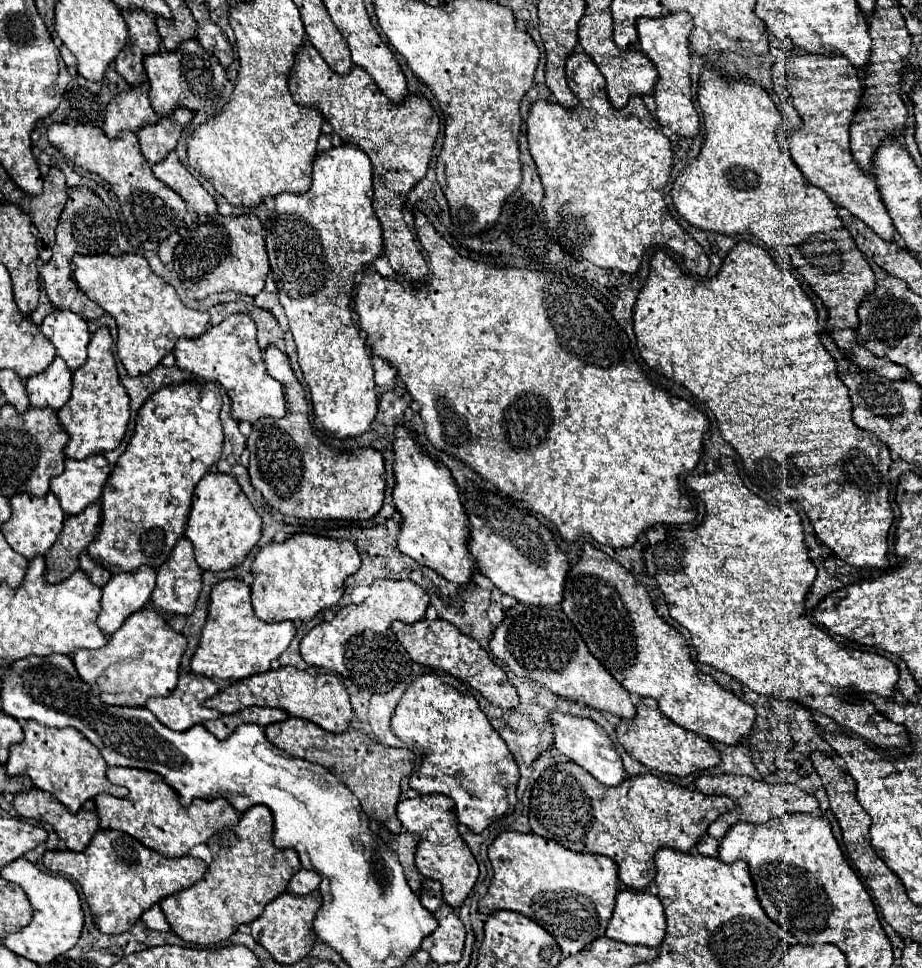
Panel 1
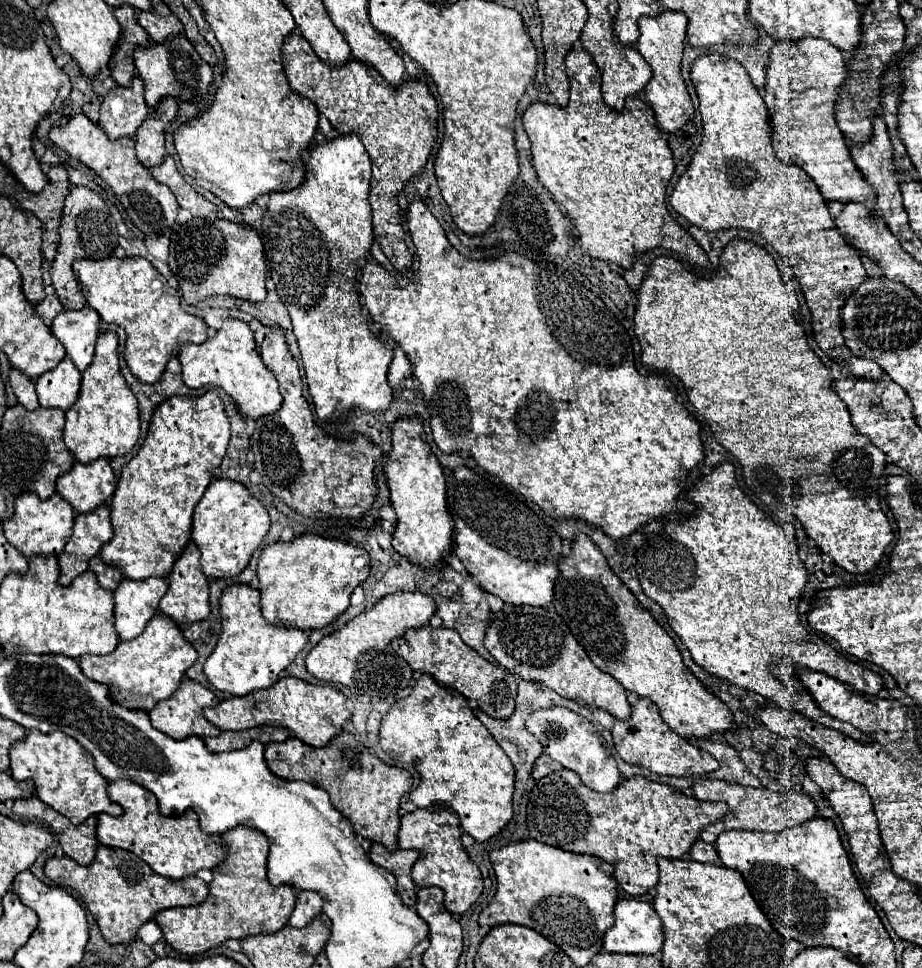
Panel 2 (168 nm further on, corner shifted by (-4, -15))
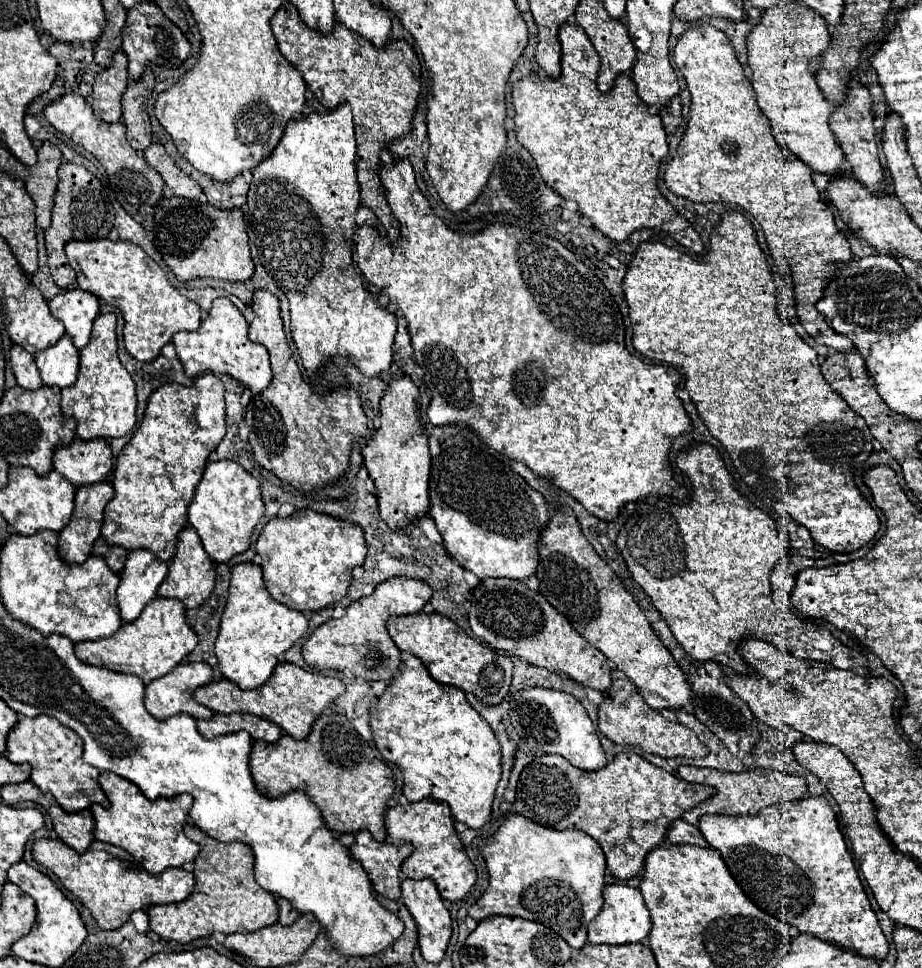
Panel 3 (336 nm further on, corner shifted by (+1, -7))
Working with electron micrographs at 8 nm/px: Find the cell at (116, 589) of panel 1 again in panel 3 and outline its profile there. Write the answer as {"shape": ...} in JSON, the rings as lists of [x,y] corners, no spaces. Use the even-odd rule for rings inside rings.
{"shape":[[[134,550],[128,554],[116,590],[116,604],[124,624],[136,620],[144,606],[156,598],[156,590],[166,574],[168,564],[158,560],[152,552]]]}

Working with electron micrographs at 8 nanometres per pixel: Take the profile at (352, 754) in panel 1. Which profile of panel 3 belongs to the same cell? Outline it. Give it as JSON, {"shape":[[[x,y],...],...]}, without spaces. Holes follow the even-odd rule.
{"shape":[[[326,712],[320,716],[306,740],[294,740],[284,734],[276,744],[266,740],[254,742],[250,764],[254,782],[262,794],[274,798],[286,794],[290,788],[302,788],[314,798],[330,830],[352,834],[370,830],[374,840],[386,840],[384,814],[394,792],[392,768],[374,758],[368,742],[360,738],[342,714]]]}

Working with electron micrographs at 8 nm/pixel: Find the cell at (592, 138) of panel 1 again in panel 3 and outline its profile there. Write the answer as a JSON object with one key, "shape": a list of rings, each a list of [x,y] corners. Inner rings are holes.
{"shape":[[[564,24],[560,28],[560,44],[562,44],[562,74],[558,80],[526,76],[512,88],[512,102],[516,108],[514,116],[516,136],[518,142],[536,160],[540,176],[562,198],[574,200],[578,204],[578,212],[590,218],[594,228],[614,242],[624,242],[634,230],[662,226],[662,232],[672,236],[678,244],[686,242],[684,244],[686,248],[700,254],[704,250],[700,236],[696,234],[694,228],[690,228],[688,220],[682,218],[670,206],[670,202],[660,194],[656,186],[660,162],[668,154],[666,132],[660,116],[648,114],[648,106],[636,94],[636,84],[623,74],[616,78],[610,92],[606,94],[598,92],[596,76],[600,58],[590,38],[578,24]]]}

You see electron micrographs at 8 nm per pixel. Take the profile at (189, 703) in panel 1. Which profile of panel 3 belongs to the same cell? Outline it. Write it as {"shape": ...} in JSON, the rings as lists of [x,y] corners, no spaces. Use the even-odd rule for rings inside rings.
{"shape":[[[182,662],[172,672],[168,672],[162,678],[152,680],[146,686],[146,696],[144,696],[146,710],[158,720],[166,720],[166,718],[172,718],[176,714],[188,714],[196,720],[210,720],[212,712],[208,708],[200,706],[198,702],[194,702],[194,698],[192,698],[196,688],[206,686],[210,682],[212,682],[212,668],[208,664],[204,664],[204,662]]]}

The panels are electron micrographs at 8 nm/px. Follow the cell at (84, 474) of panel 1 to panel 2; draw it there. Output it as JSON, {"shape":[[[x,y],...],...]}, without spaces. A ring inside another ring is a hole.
{"shape":[[[99,458],[91,464],[75,462],[67,474],[57,478],[57,492],[75,508],[77,514],[85,514],[105,504],[117,488],[117,478],[111,478],[109,460]]]}

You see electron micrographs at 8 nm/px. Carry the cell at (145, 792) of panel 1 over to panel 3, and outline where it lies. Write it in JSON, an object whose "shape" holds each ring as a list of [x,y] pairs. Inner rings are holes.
{"shape":[[[104,772],[100,774],[100,786],[104,794],[110,800],[110,808],[92,806],[94,814],[94,838],[100,842],[114,844],[118,848],[124,848],[130,852],[150,874],[162,874],[170,866],[184,866],[186,862],[192,862],[196,854],[200,852],[200,846],[184,834],[184,824],[188,822],[190,812],[190,794],[180,794],[170,800],[146,800],[146,796],[126,778],[120,778],[118,774]]]}

